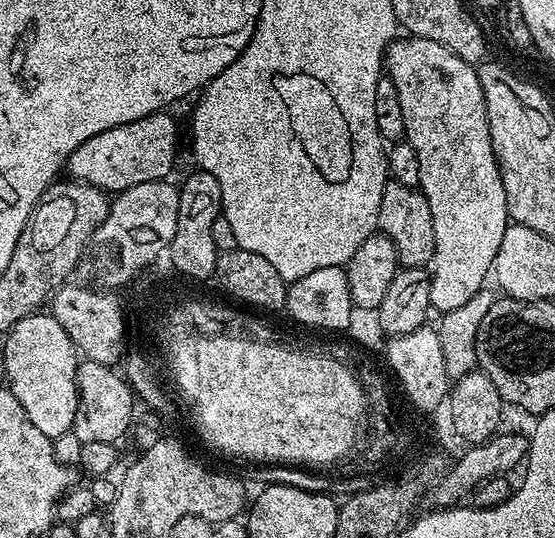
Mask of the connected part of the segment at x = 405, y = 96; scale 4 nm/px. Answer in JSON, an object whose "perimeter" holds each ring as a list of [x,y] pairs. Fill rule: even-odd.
{"perimeter":[[[399,36],[386,47],[385,73],[396,84],[400,108],[404,112],[405,141],[412,144],[420,160],[420,180],[417,189],[432,208],[432,228],[436,232],[436,248],[430,276],[430,305],[439,315],[461,308],[476,292],[480,292],[491,277],[496,252],[508,225],[504,184],[500,180],[498,161],[492,152],[492,136],[488,132],[488,116],[484,108],[484,92],[480,88],[478,71],[460,56],[448,52],[436,40]]]}

